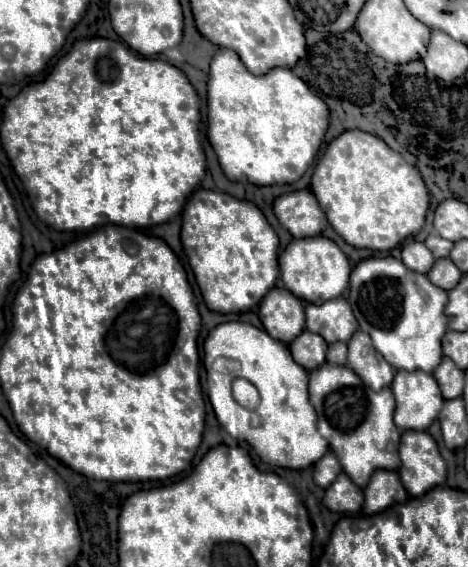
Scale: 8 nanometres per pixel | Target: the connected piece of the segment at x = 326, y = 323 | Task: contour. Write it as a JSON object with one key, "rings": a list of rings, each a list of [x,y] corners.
{"rings":[[[331,299],[321,305],[307,305],[307,329],[311,333],[321,335],[327,343],[335,341],[349,341],[351,335],[357,331],[357,319],[353,317],[351,305],[347,299]]]}

